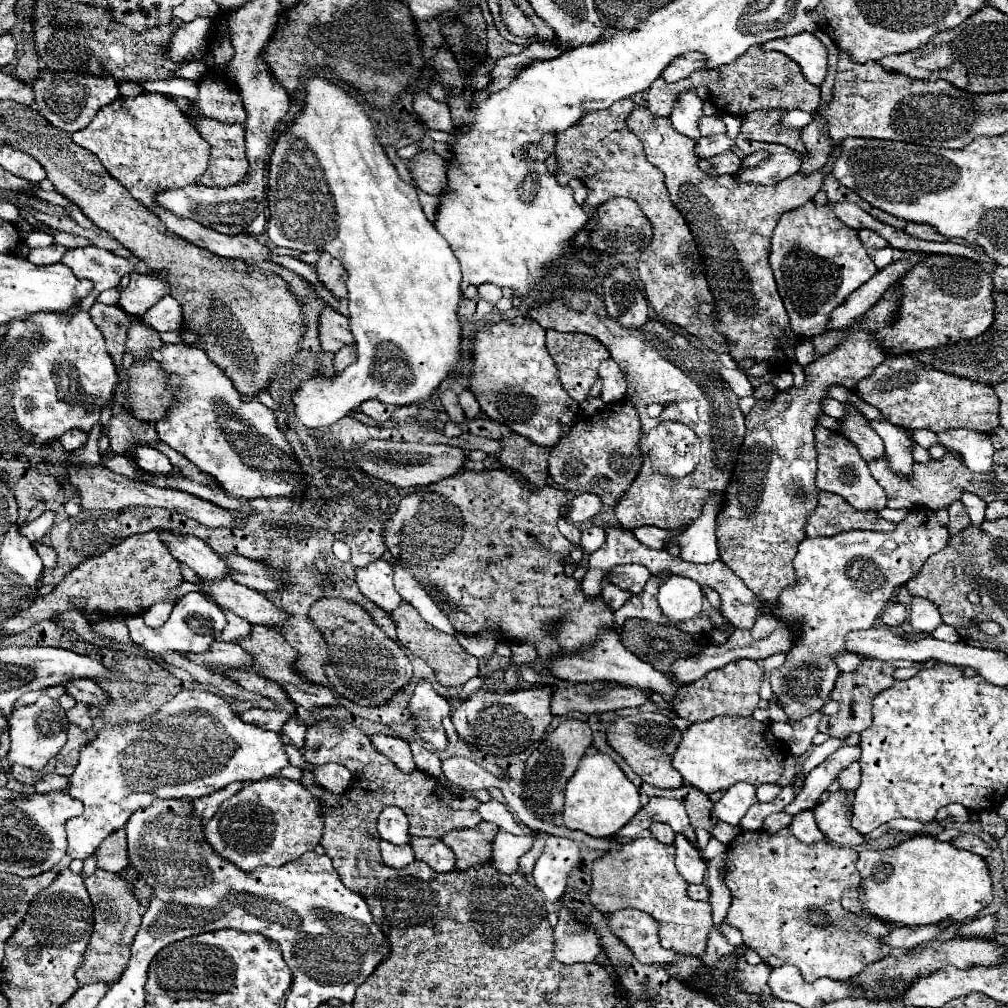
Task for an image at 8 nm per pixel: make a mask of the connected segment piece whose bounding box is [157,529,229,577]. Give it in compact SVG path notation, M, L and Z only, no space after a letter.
M157 529L161 541L169 547L169 553L187 563L199 577L229 577L229 569L225 569L225 561L199 537L183 533L183 531L165 531Z

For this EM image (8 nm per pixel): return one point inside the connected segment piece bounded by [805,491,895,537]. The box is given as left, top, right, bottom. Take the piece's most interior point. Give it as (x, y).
(833, 515)

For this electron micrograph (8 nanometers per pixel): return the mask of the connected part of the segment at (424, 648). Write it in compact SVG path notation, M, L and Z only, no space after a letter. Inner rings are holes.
M401 601L401 605L389 613L395 629L397 629L397 639L399 643L409 649L413 655L417 655L419 659L423 659L435 673L435 679L443 685L443 687L461 687L465 685L469 679L477 677L479 673L479 659L465 653L457 639L453 635L445 635L439 629L433 629L433 625L429 625L427 621L421 619L421 615L417 613L417 609L413 609L413 605Z

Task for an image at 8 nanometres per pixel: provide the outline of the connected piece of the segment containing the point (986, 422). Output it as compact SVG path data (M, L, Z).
M887 355L869 377L857 383L855 393L865 403L877 407L885 421L899 427L929 431L967 427L981 433L993 433L999 427L999 399L993 387L925 369L909 355Z

